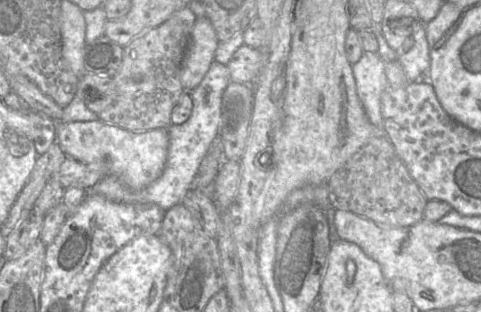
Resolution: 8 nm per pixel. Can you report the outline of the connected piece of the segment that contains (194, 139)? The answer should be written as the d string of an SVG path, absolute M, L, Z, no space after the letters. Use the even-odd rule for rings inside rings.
M214 60L200 84L189 91L193 103L191 115L185 123L170 124L168 127L167 160L157 180L141 190L134 190L122 182L119 177L106 175L91 189L87 189L87 192L102 195L114 202L156 204L165 212L174 205L182 203L185 194L192 188L193 179L211 143L220 135L222 95L230 82L228 67ZM206 88L211 88L209 94L206 94Z

